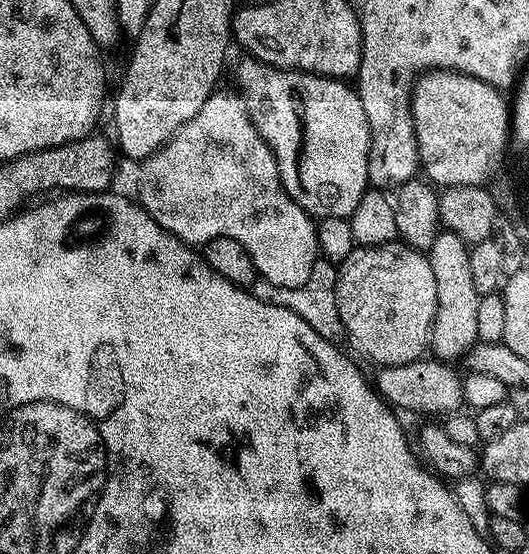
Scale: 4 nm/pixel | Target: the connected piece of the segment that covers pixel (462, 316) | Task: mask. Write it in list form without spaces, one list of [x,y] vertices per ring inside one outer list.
[[[448,230],[437,233],[435,242],[427,253],[431,270],[435,270],[435,294],[437,295],[437,313],[433,323],[431,352],[442,361],[452,361],[452,356],[460,357],[474,344],[478,343],[479,297],[475,282],[471,279],[470,245],[459,234]]]

